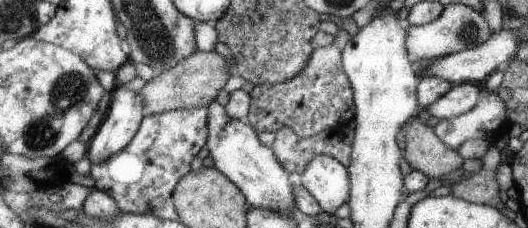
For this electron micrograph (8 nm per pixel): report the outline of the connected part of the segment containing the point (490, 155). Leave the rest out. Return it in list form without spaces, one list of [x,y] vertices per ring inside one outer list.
[[[491,144],[480,160],[481,170],[477,174],[466,174],[466,178],[459,180],[459,183],[448,184],[451,188],[450,195],[472,204],[495,208],[500,203],[499,184],[493,177],[500,160],[499,148]]]

